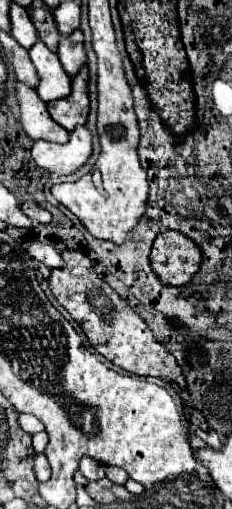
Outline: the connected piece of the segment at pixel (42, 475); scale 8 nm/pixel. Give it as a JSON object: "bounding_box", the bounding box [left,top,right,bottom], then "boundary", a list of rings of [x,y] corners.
{"bounding_box":[35,454,51,482],"boundary":[[[37,454],[37,456],[35,456],[35,476],[37,476],[39,482],[49,480],[49,476],[51,476],[51,468],[49,468],[49,464],[47,464],[45,454]]]}

